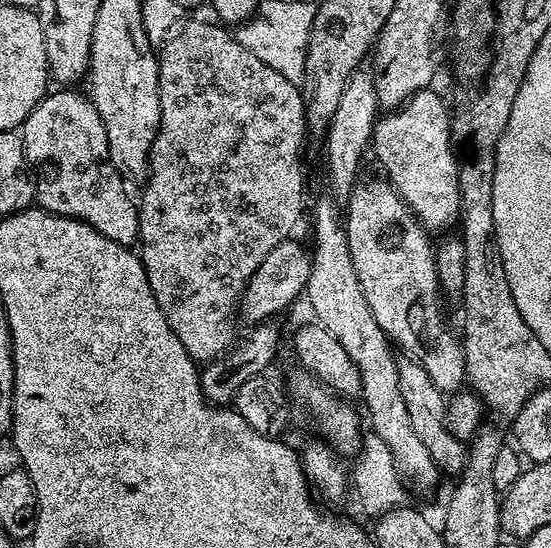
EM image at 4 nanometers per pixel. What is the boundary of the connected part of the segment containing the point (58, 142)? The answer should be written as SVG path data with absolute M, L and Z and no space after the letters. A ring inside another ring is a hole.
M64 87L59 90L61 93L49 92L24 120L22 126L24 154L29 166L34 170L35 204L45 209L47 213L85 221L87 225L94 227L94 231L106 235L106 239L114 239L114 243L135 246L140 236L140 210L137 202L128 194L129 186L112 165L102 115L98 115L91 96L84 94L83 97L74 90L72 87Z

